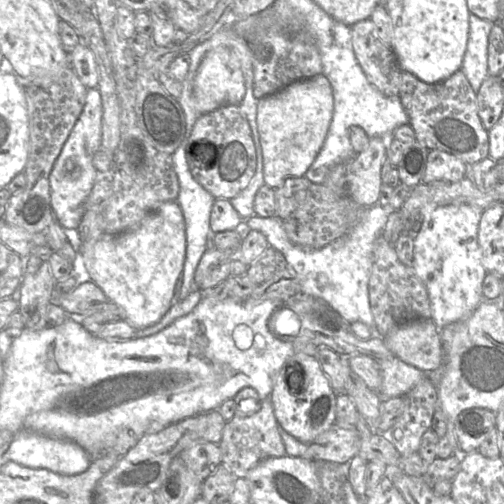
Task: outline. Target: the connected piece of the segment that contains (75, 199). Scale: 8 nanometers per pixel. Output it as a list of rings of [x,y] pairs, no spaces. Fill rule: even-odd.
[[[98,88],[86,92],[82,112],[72,128],[49,175],[51,206],[57,222],[64,229],[76,230],[84,215],[85,202],[94,186],[97,171],[93,157],[101,149],[102,100]]]

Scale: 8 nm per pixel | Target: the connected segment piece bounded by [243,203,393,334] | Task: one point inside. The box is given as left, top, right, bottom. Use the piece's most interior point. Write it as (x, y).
(339, 273)

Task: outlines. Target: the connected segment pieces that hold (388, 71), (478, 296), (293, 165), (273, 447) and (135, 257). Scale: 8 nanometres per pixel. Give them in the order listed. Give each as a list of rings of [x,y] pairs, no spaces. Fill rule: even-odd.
[[[370,18],[357,22],[351,30],[355,56],[369,82],[385,96],[399,96],[403,70],[392,46],[380,39]]]
[[[467,204],[420,211],[423,225],[414,239],[412,266],[426,286],[431,319],[440,331],[451,323],[464,320],[483,301],[482,285],[488,273],[482,263],[478,229],[484,211]]]
[[[323,74],[296,80],[258,100],[256,121],[265,185],[277,188],[288,178],[305,175],[324,143],[333,111],[332,86]]]
[[[270,397],[262,401],[261,408],[255,414],[245,417],[234,416],[226,422],[218,444],[222,453],[221,464],[225,465],[237,478],[245,477],[250,469],[265,459],[286,455]]]
[[[176,200],[160,204],[134,228],[116,236],[104,234],[91,249],[81,249],[92,282],[123,309],[124,320],[136,330],[156,323],[171,307],[182,283],[185,254],[184,217]]]

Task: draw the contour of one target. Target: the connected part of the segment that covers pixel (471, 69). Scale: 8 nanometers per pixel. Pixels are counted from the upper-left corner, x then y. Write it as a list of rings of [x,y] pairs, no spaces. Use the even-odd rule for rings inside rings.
[[[470,13],[467,46],[461,70],[476,93],[489,76],[488,46],[492,27],[492,22]]]

